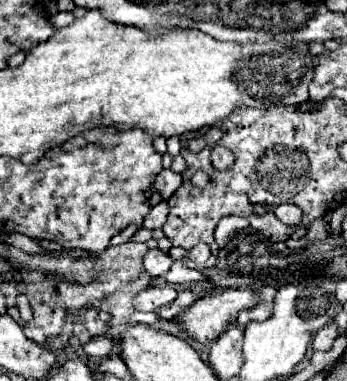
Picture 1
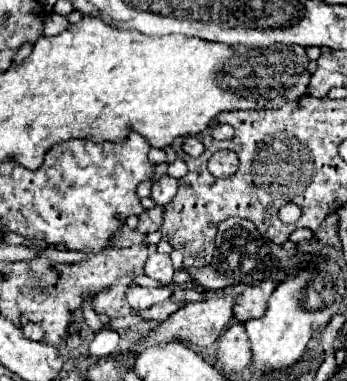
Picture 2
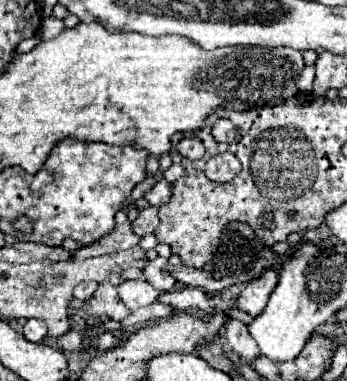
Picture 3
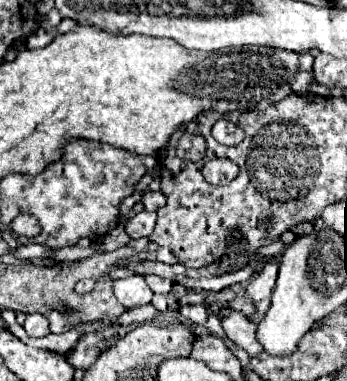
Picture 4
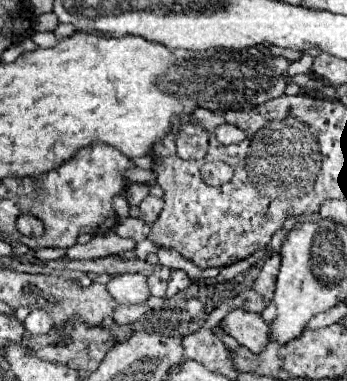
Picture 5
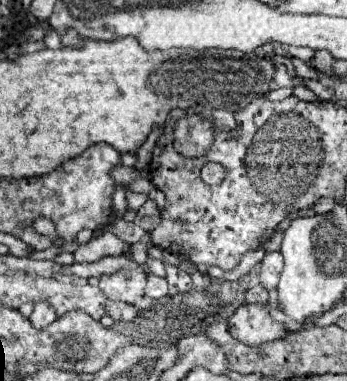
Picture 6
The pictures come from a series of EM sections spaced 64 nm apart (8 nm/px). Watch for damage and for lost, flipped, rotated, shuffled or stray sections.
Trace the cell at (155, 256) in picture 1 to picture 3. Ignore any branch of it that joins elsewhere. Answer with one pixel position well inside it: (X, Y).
(155, 274)

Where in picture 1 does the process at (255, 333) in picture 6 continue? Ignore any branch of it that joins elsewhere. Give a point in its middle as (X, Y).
(226, 355)

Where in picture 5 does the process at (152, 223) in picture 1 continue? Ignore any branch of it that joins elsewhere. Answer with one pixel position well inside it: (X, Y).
(133, 229)

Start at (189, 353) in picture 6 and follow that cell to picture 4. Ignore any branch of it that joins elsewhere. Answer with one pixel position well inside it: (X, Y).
(208, 348)

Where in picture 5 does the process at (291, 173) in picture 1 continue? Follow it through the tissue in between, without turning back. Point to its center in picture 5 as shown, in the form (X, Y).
(295, 156)

